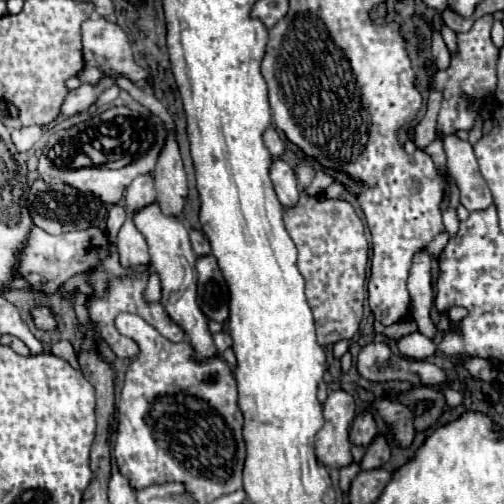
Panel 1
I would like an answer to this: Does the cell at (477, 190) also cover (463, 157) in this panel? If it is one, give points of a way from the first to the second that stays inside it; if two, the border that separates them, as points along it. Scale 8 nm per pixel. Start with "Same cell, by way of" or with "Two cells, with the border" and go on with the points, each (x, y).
Same cell, by way of (465, 177)

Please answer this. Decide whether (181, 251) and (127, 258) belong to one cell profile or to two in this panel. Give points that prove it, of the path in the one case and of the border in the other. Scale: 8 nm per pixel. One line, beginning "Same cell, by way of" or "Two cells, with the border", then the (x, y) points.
Two cells, with the border (131, 215), (132, 219), (134, 219), (135, 226), (139, 229), (139, 232), (143, 234), (145, 240), (147, 241), (148, 251), (151, 257), (150, 265)

